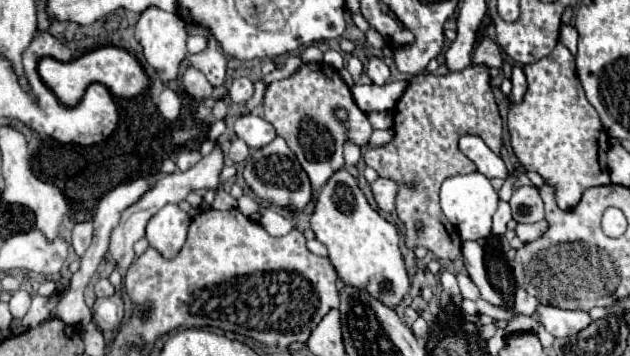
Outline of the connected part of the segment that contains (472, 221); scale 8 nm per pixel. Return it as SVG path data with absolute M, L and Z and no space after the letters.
M469 173L469 175L455 175L443 181L441 185L441 209L449 223L453 223L461 235L463 241L477 241L483 237L489 237L491 233L491 217L497 209L497 193L491 187L489 179L481 173Z

